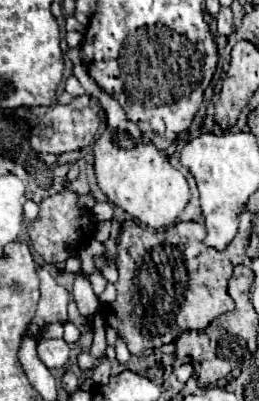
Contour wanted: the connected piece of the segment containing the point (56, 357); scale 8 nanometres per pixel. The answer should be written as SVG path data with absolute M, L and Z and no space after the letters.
M40 340L38 342L38 358L48 366L48 368L62 368L68 360L70 348L68 344L60 340Z

